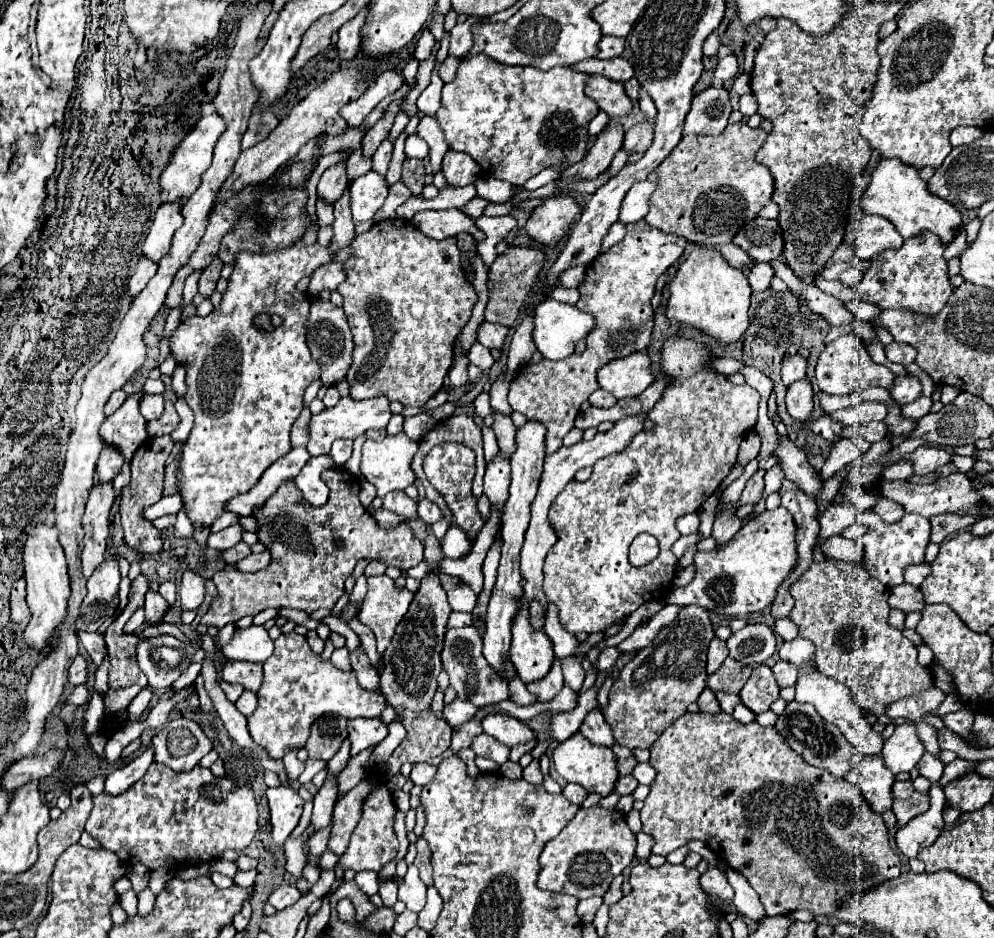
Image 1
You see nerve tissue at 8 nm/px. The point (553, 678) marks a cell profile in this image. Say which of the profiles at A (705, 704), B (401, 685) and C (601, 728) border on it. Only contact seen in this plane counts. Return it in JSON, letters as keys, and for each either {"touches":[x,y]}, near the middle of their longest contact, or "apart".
{"A":"apart","B":"apart","C":"apart"}

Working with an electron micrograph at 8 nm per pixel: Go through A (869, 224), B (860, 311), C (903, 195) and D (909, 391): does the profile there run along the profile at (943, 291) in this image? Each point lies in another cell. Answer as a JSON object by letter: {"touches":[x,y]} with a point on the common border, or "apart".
{"A":{"touches":[888,249]},"B":{"touches":[871,303]},"C":{"touches":[928,233]},"D":"apart"}

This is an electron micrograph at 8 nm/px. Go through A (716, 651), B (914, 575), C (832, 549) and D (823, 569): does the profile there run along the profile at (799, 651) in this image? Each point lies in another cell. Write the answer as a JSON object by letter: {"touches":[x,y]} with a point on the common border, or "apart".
{"A":"apart","B":"apart","C":"apart","D":{"touches":[811,642]}}

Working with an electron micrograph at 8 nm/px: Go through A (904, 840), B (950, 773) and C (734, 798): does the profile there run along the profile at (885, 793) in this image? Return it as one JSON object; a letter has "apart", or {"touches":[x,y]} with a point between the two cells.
{"A":"apart","B":"apart","C":{"touches":[863,797]}}

